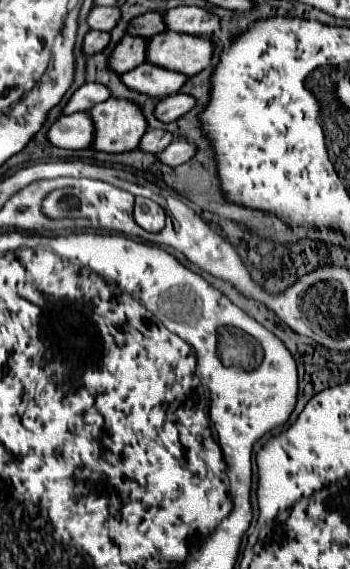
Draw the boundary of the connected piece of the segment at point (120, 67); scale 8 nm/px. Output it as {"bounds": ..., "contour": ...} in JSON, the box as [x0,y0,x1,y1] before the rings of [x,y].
{"bounds":[109,35,147,73],"contour":[[[125,35],[121,43],[115,47],[109,65],[115,73],[127,73],[145,61],[147,61],[147,39]]]}

